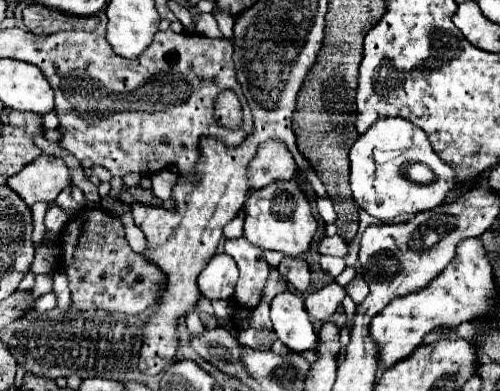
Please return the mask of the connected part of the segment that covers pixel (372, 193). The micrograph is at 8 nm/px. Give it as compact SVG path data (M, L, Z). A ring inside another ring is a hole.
M381 117L377 119L351 147L351 191L355 203L369 215L389 221L395 217L411 217L419 211L435 209L443 203L445 195L457 183L455 171L439 155L433 153L429 137L421 133L417 125L401 117ZM411 163L425 163L433 173L435 181L421 185L405 177L403 169Z

